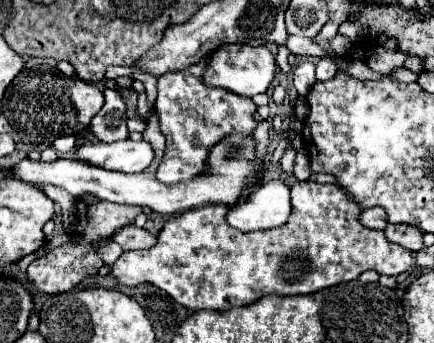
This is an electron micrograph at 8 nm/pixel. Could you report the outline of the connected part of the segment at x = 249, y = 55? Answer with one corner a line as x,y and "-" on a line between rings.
223,44
207,63
203,83
209,87
221,87
241,97
253,97
265,93
275,77
275,59
267,47
252,47
247,44

